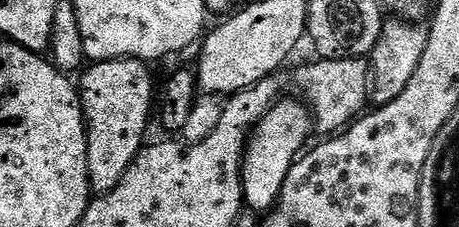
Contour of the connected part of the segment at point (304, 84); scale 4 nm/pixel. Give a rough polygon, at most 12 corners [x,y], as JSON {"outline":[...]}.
{"outline":[[318,58],[293,83],[316,134],[344,131],[369,103],[364,58]]}

